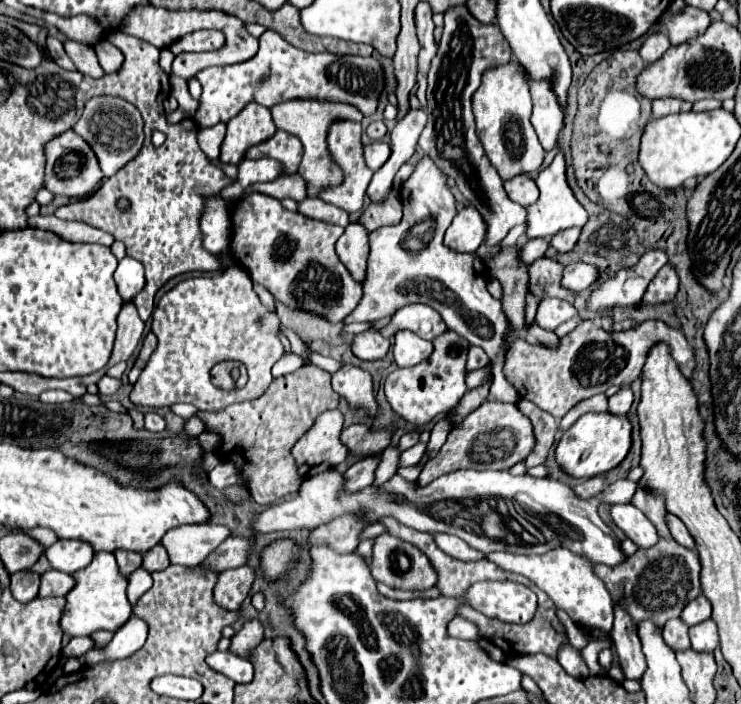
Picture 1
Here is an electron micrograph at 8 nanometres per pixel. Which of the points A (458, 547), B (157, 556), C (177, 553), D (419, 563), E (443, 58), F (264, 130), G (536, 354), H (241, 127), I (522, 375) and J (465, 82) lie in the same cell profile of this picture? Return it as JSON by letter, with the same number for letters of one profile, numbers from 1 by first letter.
{"A":1,"B":2,"C":3,"D":4,"E":5,"F":6,"G":7,"H":6,"I":7,"J":5}

